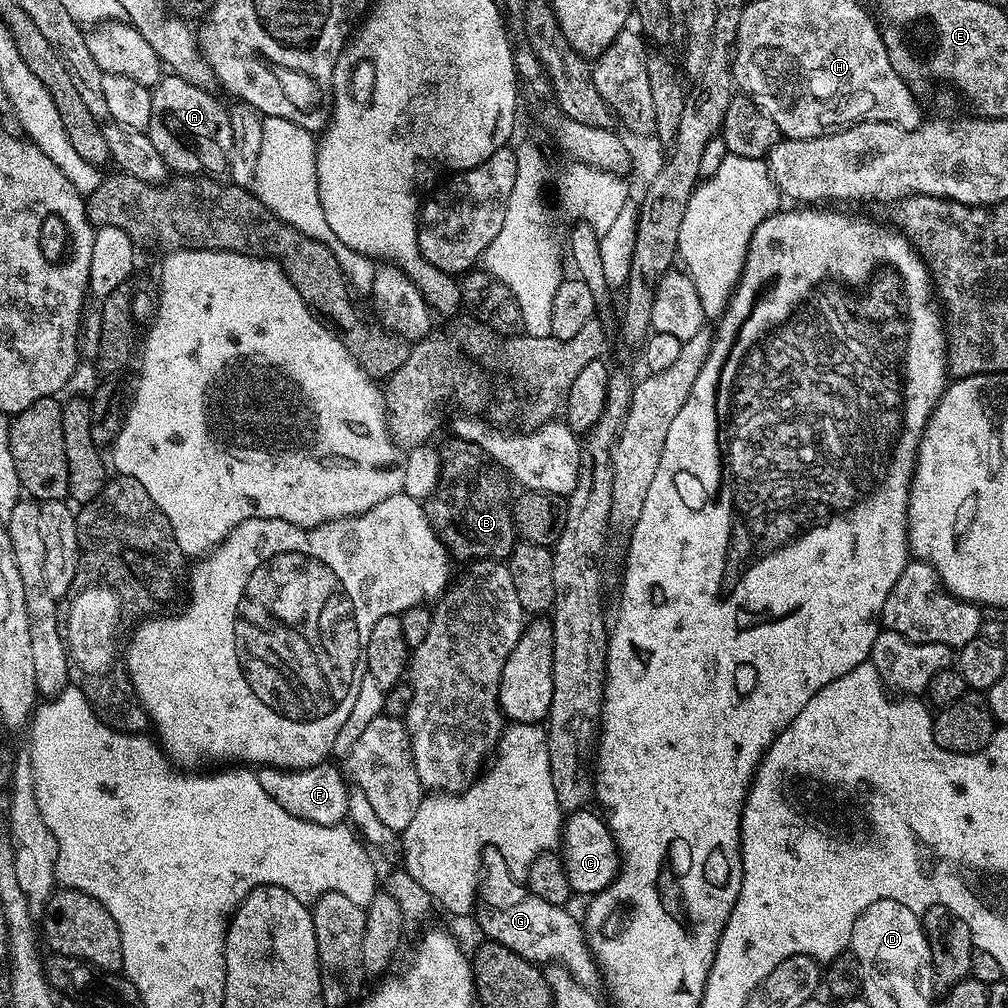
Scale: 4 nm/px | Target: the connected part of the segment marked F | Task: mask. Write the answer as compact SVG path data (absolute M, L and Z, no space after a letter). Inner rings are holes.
M332 762L315 764L309 768L270 768L261 767L256 772L262 790L278 802L290 814L312 823L334 825L341 823L348 815L349 785L345 775ZM345 784L345 785L344 785Z

